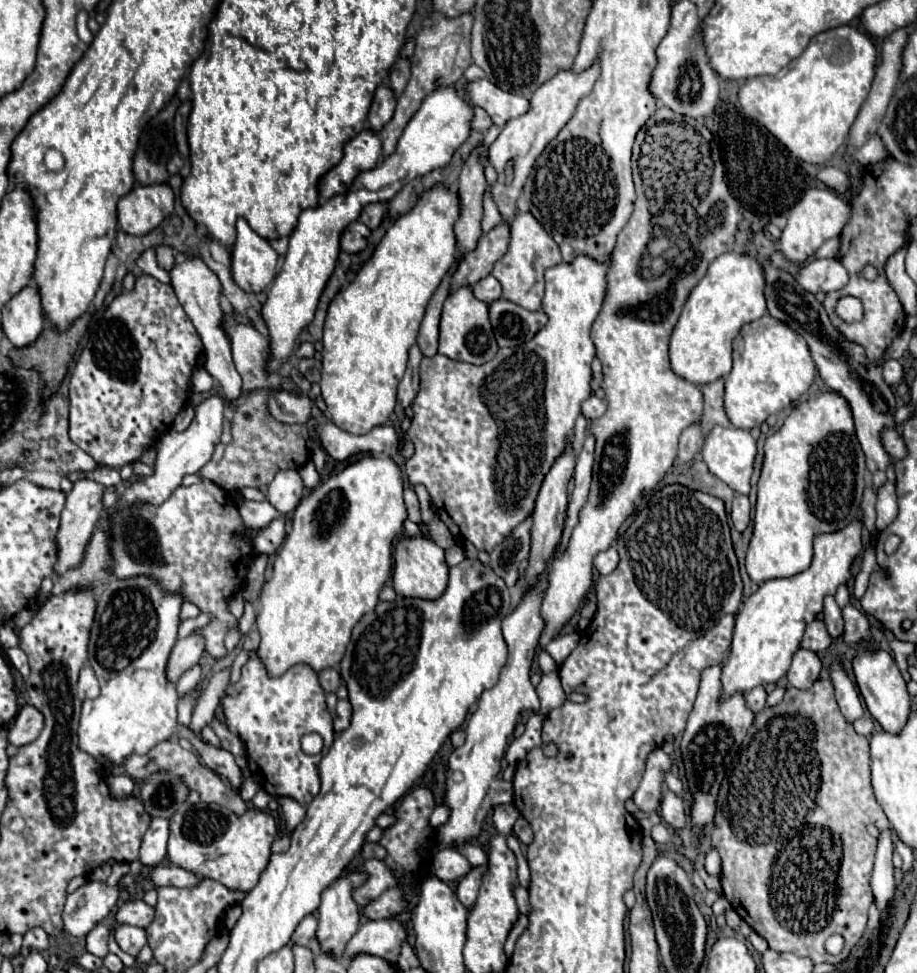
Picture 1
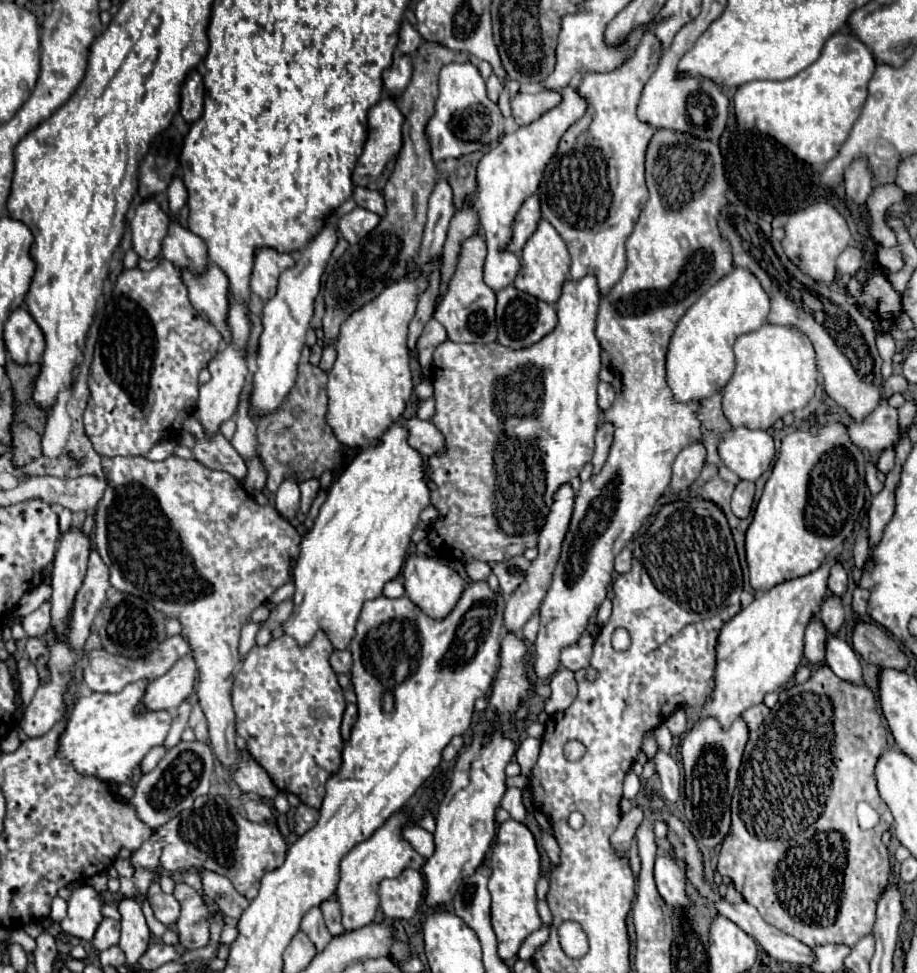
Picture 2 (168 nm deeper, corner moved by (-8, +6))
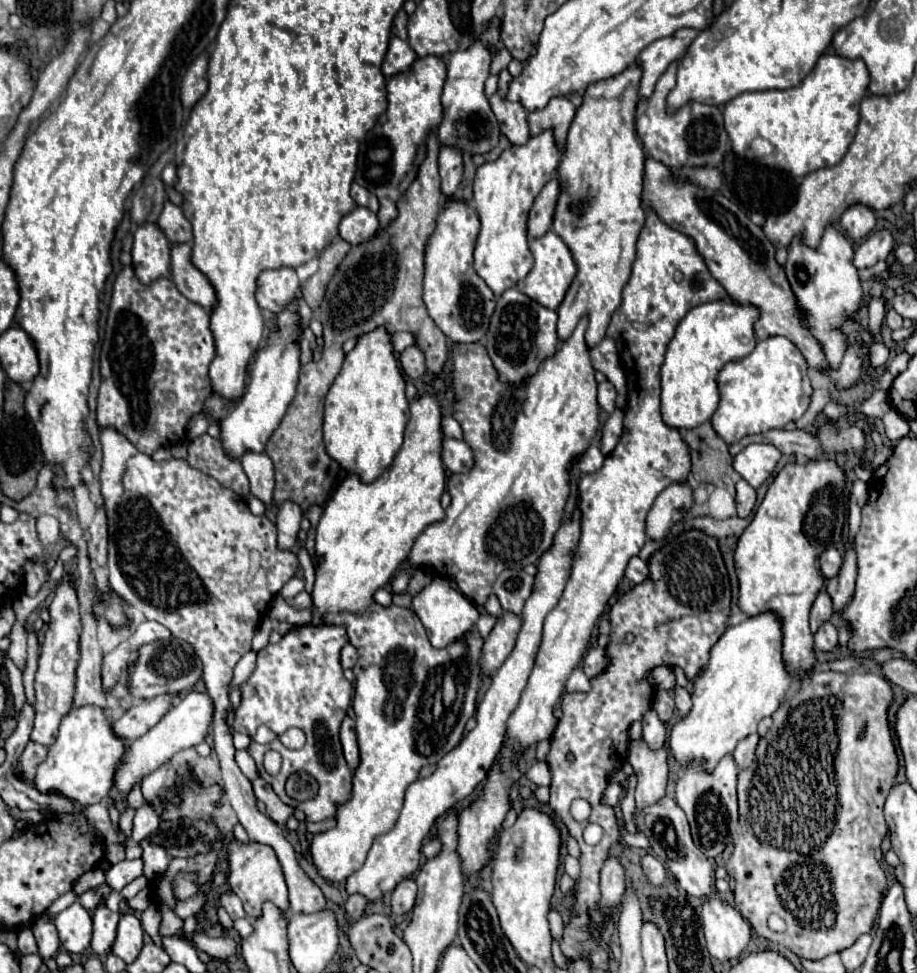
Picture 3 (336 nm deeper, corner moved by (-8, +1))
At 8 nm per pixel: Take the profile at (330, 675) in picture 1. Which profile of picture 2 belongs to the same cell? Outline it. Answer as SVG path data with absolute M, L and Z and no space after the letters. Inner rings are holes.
M349 649L333 651L333 655L331 655L331 667L335 669L335 673L349 673L351 665L353 665L353 659L351 659L351 651Z

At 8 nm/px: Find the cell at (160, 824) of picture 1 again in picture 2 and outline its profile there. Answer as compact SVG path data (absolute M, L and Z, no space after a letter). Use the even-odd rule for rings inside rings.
M151 835L149 841L145 841L137 851L131 853L129 861L135 869L159 869L159 857L161 843L157 841L157 835Z

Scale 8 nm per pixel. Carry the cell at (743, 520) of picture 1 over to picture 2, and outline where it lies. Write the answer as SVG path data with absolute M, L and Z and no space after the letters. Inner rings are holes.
M739 481L731 499L731 509L739 519L745 519L751 513L753 497L755 497L755 483Z

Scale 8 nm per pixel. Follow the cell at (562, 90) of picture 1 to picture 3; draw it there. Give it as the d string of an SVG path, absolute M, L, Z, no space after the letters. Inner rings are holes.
M549 128L531 136L527 144L509 146L497 160L481 164L475 172L473 206L481 220L481 232L475 246L475 270L495 296L513 288L533 268L533 254L527 248L527 214L541 188L555 178L559 158L561 150Z

